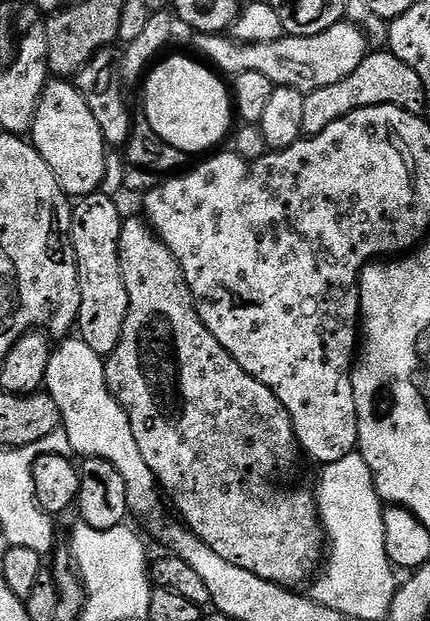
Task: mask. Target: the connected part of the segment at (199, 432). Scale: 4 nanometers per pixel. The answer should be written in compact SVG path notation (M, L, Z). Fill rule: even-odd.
M127 216L123 220L118 254L130 302L128 303L128 319L124 319L124 331L120 335L120 343L116 351L112 351L110 356L105 358L106 378L112 395L120 403L120 407L124 407L128 415L128 423L132 423L132 435L136 435L136 447L140 447L140 455L144 455L144 463L152 467L154 477L164 490L169 504L171 501L178 508L179 515L183 517L179 518L186 528L191 533L195 533L204 543L208 543L208 547L212 547L212 551L216 551L220 559L228 559L228 563L236 563L236 567L244 567L244 571L252 571L252 575L260 575L260 579L268 579L277 585L302 587L298 585L304 584L305 586L319 572L328 542L322 527L322 518L318 516L315 494L311 490L309 493L306 489L293 489L292 486L286 485L293 479L294 472L298 469L298 457L300 458L298 436L290 413L284 407L284 403L276 399L272 390L264 387L260 379L248 375L248 371L244 371L244 367L240 367L240 363L236 363L236 359L232 359L232 355L228 355L228 351L220 347L212 331L204 327L198 314L198 306L194 303L194 296L184 279L184 271L176 255L168 251L168 247L160 240L145 216Z

